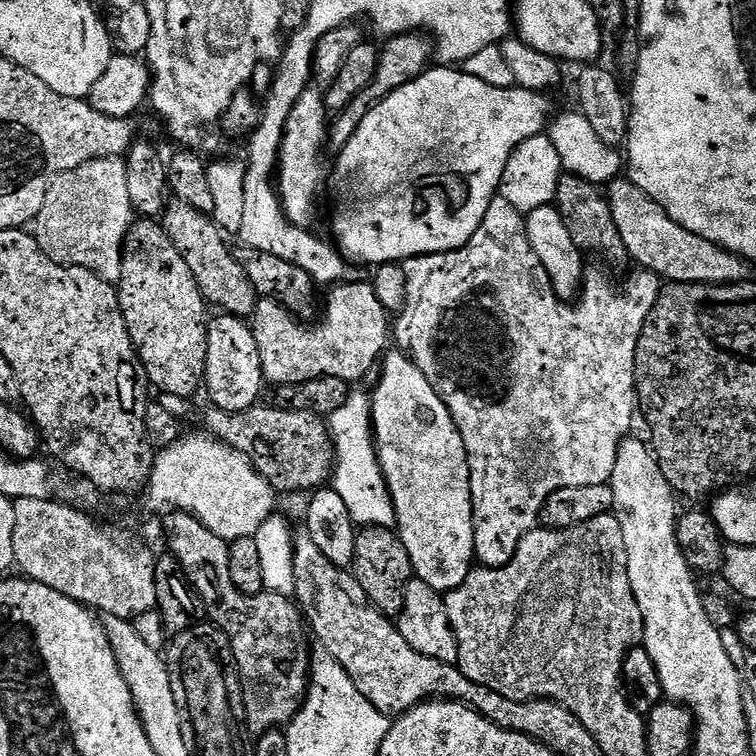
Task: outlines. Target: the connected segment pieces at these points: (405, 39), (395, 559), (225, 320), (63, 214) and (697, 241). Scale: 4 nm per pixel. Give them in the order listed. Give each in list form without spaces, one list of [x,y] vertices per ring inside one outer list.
[[[421,31],[403,32],[397,36],[390,36],[383,43],[379,45],[380,53],[378,54],[378,62],[372,75],[372,81],[342,111],[335,113],[333,120],[336,121],[333,124],[331,121],[326,132],[326,144],[329,149],[339,150],[344,148],[346,142],[350,142],[350,138],[354,138],[354,130],[358,130],[362,118],[366,118],[368,111],[379,100],[385,100],[387,96],[394,94],[394,90],[398,90],[419,78],[429,67],[434,56],[433,41]]]
[[[376,522],[371,526],[361,527],[357,531],[350,571],[358,582],[358,586],[362,586],[362,590],[366,590],[368,601],[383,616],[399,617],[404,601],[404,587],[407,586],[409,580],[413,579],[414,573],[410,554],[406,554],[406,546],[391,527]]]
[[[216,314],[206,324],[206,366],[202,381],[203,391],[208,391],[211,407],[227,412],[241,412],[257,407],[260,387],[266,381],[262,362],[258,358],[258,342],[254,342],[251,323],[239,316]]]
[[[111,156],[110,158],[98,158],[86,162],[82,166],[78,166],[74,170],[66,170],[59,172],[57,176],[53,176],[52,181],[48,184],[46,190],[46,202],[42,202],[42,210],[36,215],[34,221],[34,235],[38,246],[47,256],[54,262],[59,264],[67,264],[69,268],[85,268],[94,274],[98,274],[102,279],[109,282],[119,281],[122,274],[122,258],[124,257],[124,235],[128,233],[128,229],[134,220],[134,209],[130,202],[130,195],[127,189],[127,166],[125,161],[119,156]]]
[[[617,178],[608,182],[606,195],[614,226],[618,226],[622,246],[628,251],[628,259],[643,271],[653,272],[661,281],[673,284],[738,284],[749,279],[749,261],[686,230],[686,226],[678,226],[678,222],[674,222],[658,202],[638,190],[632,180]]]

